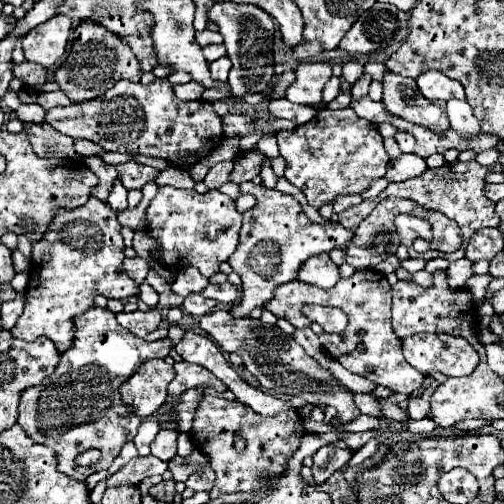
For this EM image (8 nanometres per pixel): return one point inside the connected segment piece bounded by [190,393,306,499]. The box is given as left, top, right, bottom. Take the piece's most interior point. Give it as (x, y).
(270, 441)

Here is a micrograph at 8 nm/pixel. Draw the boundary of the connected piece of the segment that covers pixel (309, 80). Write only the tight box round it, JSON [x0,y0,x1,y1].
[286,63,332,105]

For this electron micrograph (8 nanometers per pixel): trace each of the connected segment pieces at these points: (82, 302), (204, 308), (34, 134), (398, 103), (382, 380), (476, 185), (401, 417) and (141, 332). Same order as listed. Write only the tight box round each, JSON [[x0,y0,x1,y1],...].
[[12,197,134,353],[182,293,216,317],[26,125,76,159],[382,73,450,133],[264,269,424,395],[338,161,500,261],[378,397,410,423],[116,309,164,337]]

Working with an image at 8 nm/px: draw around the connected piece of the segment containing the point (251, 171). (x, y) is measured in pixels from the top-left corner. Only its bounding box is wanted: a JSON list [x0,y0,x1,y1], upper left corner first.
[232,151,266,183]

